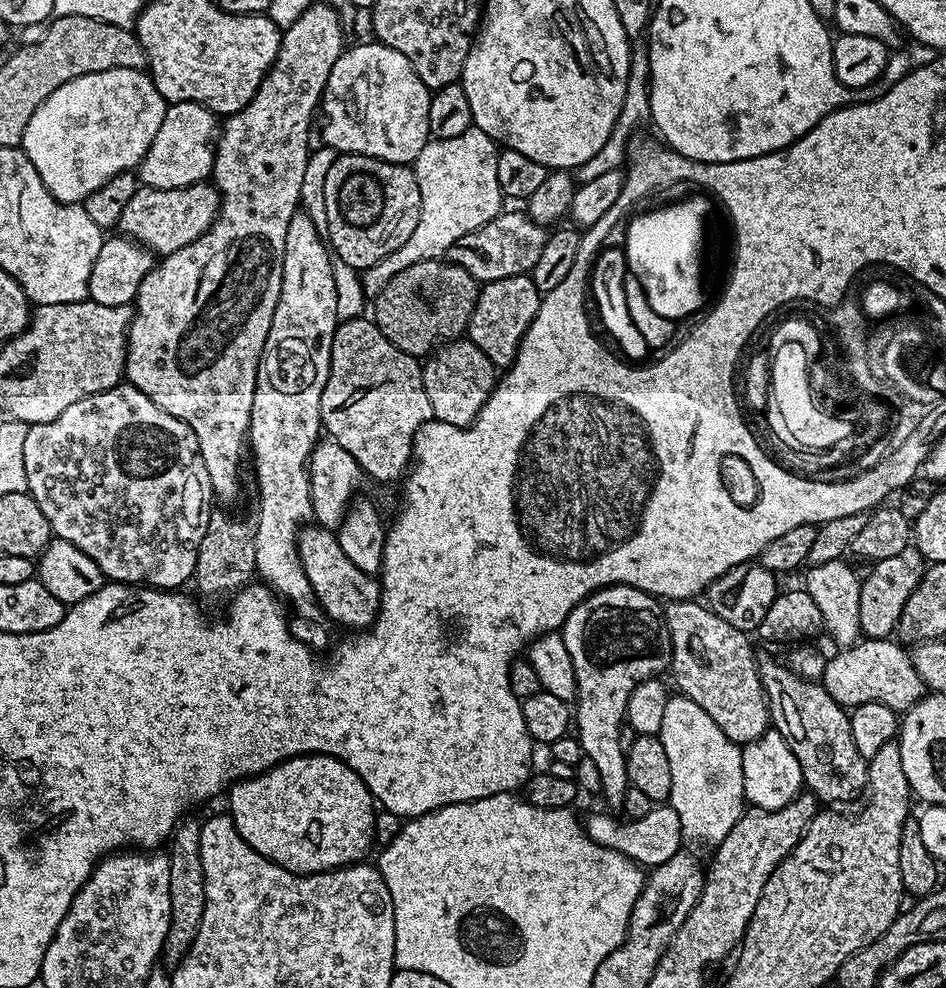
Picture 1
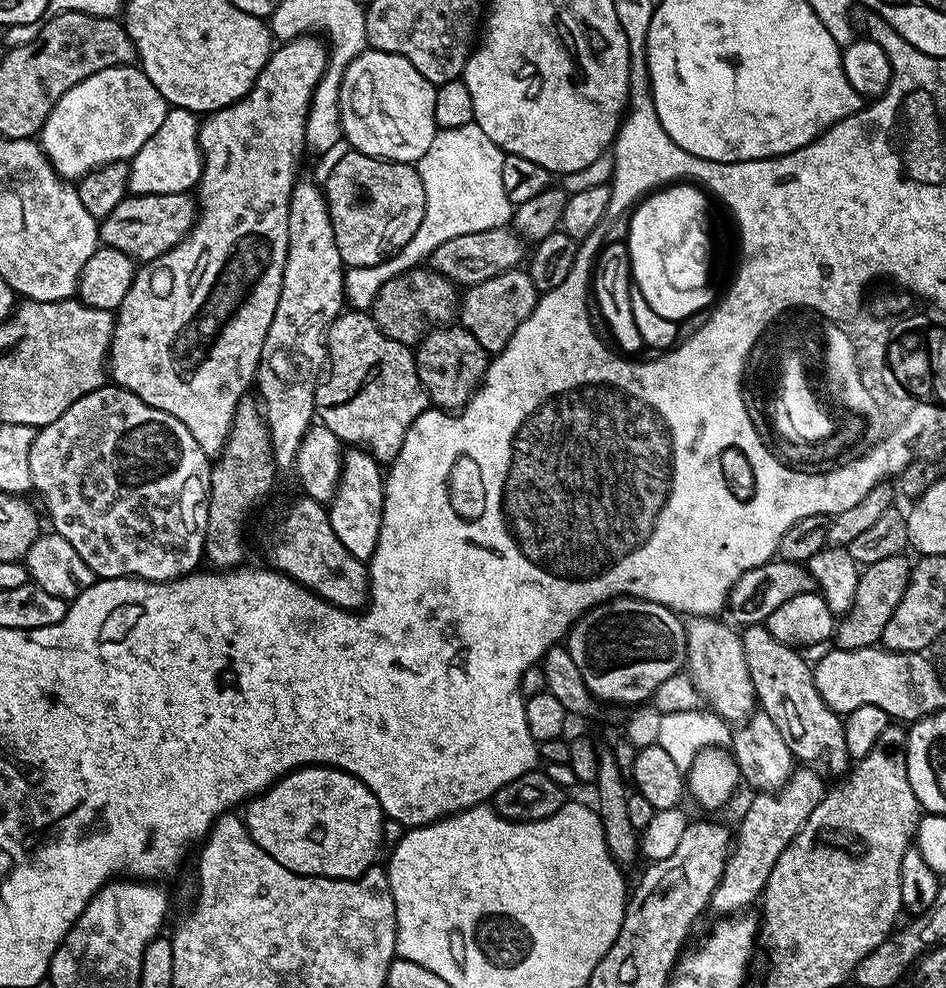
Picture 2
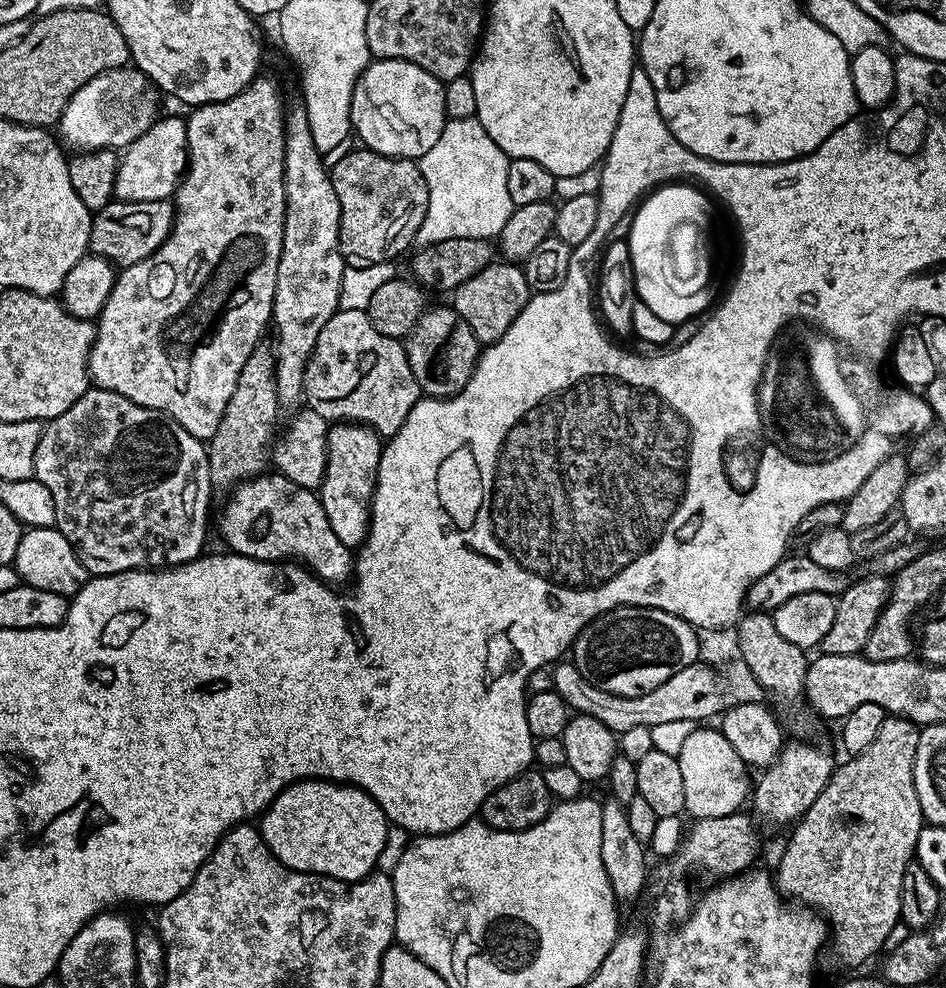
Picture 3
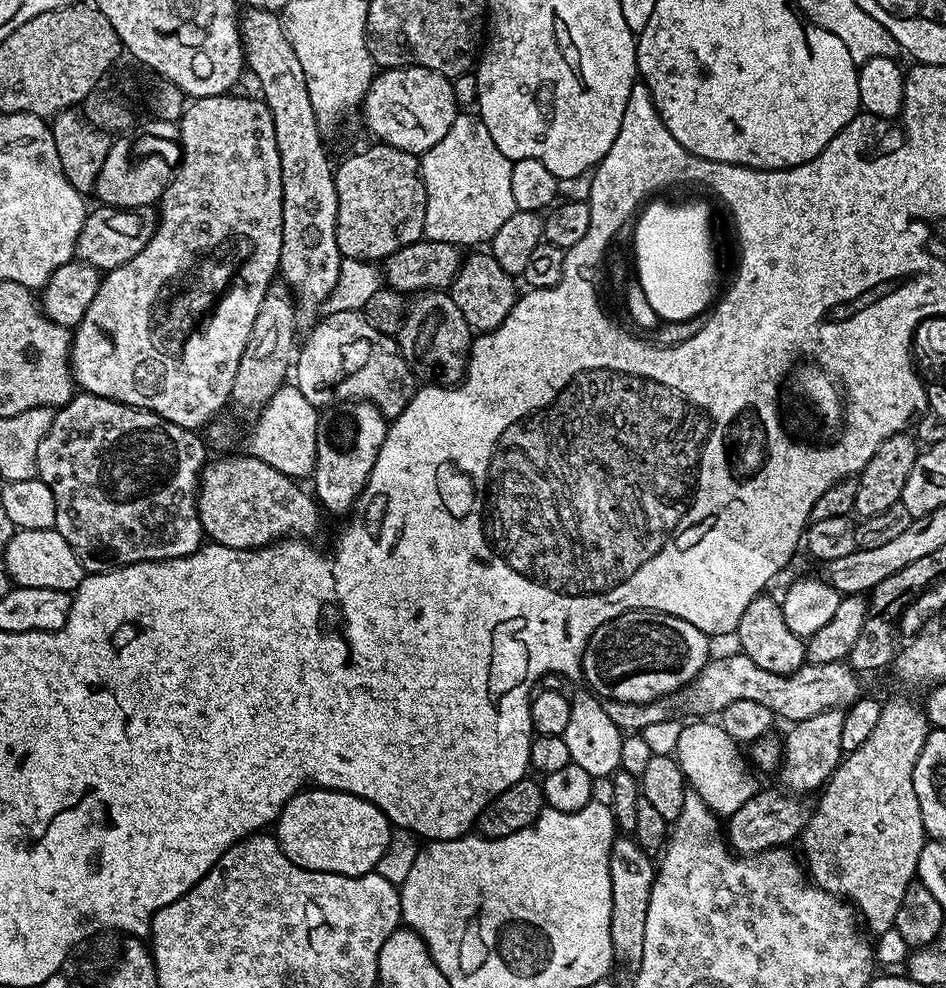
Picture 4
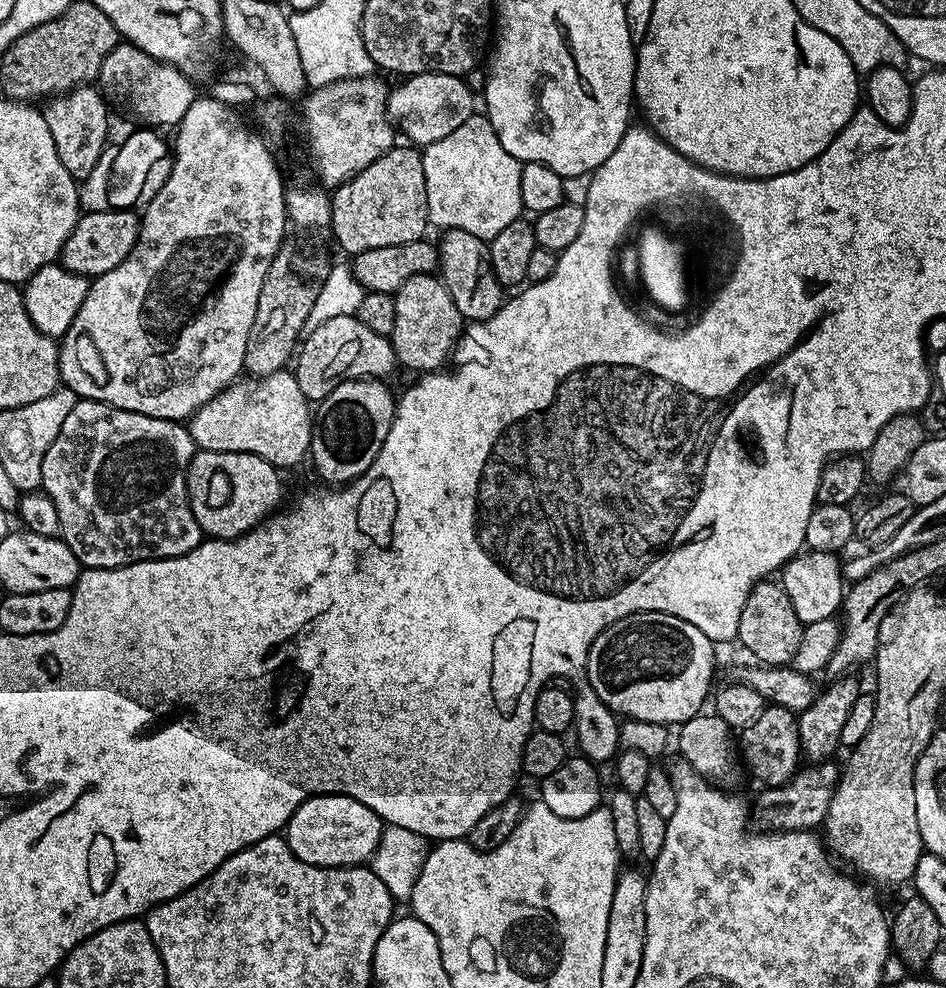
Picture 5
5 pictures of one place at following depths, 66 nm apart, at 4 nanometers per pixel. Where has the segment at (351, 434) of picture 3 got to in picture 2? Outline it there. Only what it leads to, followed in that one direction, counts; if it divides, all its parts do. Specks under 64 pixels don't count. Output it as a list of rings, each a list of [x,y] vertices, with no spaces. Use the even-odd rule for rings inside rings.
[[[359,446],[349,447],[342,458],[336,493],[327,505],[330,526],[334,526],[334,534],[338,534],[342,546],[346,546],[346,550],[350,550],[354,558],[365,562],[371,560],[378,546],[378,534],[382,530],[384,478],[381,461],[373,458]]]

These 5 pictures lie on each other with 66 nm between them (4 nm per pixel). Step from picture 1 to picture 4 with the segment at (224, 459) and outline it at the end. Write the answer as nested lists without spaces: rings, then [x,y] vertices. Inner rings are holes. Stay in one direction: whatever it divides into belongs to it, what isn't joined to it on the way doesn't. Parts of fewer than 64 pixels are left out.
[[[236,95],[197,96],[185,107],[184,115],[178,121],[178,139],[180,141],[181,151],[180,166],[176,169],[172,181],[168,183],[168,189],[164,191],[164,195],[158,201],[158,223],[154,234],[150,238],[150,242],[146,242],[144,249],[138,254],[134,254],[134,258],[130,258],[130,262],[126,262],[117,268],[111,268],[110,271],[103,273],[98,294],[94,296],[94,302],[90,302],[90,310],[86,310],[82,322],[76,325],[74,331],[71,333],[72,355],[70,357],[70,363],[72,365],[72,375],[75,383],[83,391],[94,394],[95,396],[101,396],[102,398],[110,398],[119,404],[128,404],[132,408],[144,408],[146,411],[158,414],[178,426],[193,430],[203,429],[215,417],[212,415],[215,412],[222,411],[224,404],[226,408],[226,405],[231,401],[234,374],[238,374],[238,362],[242,362],[242,350],[246,350],[246,342],[250,338],[250,330],[254,330],[254,318],[258,318],[258,310],[262,310],[262,298],[266,298],[266,290],[277,279],[280,270],[280,255],[282,254],[282,166],[278,158],[278,142],[274,138],[274,118],[270,114],[270,110],[263,99],[257,98],[255,95],[253,95],[254,97]]]

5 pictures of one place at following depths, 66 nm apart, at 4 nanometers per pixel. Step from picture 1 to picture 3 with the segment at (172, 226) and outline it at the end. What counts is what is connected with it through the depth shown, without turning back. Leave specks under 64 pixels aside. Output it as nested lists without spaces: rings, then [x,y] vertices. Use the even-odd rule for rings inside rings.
[[[171,199],[125,204],[113,202],[105,206],[92,218],[89,249],[95,255],[109,260],[112,265],[128,268],[134,262],[142,262],[172,233],[172,222],[176,218],[176,210]]]

